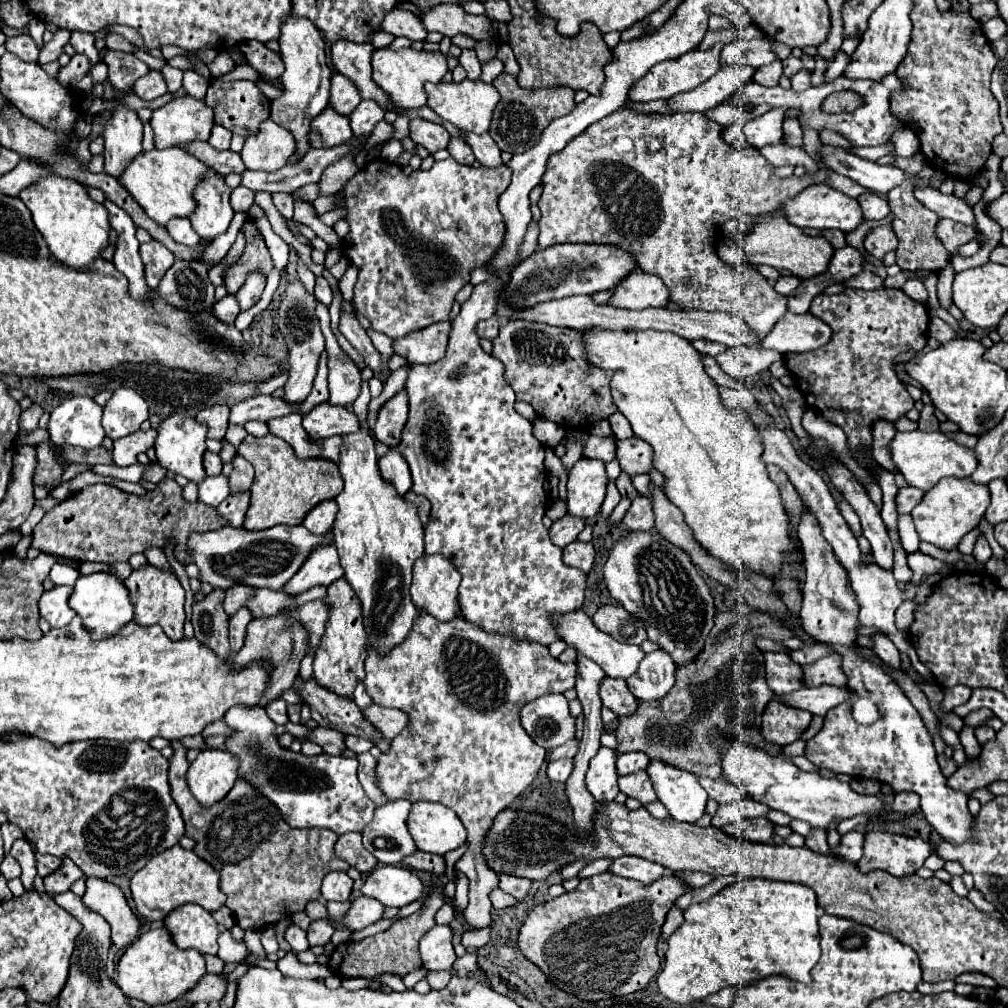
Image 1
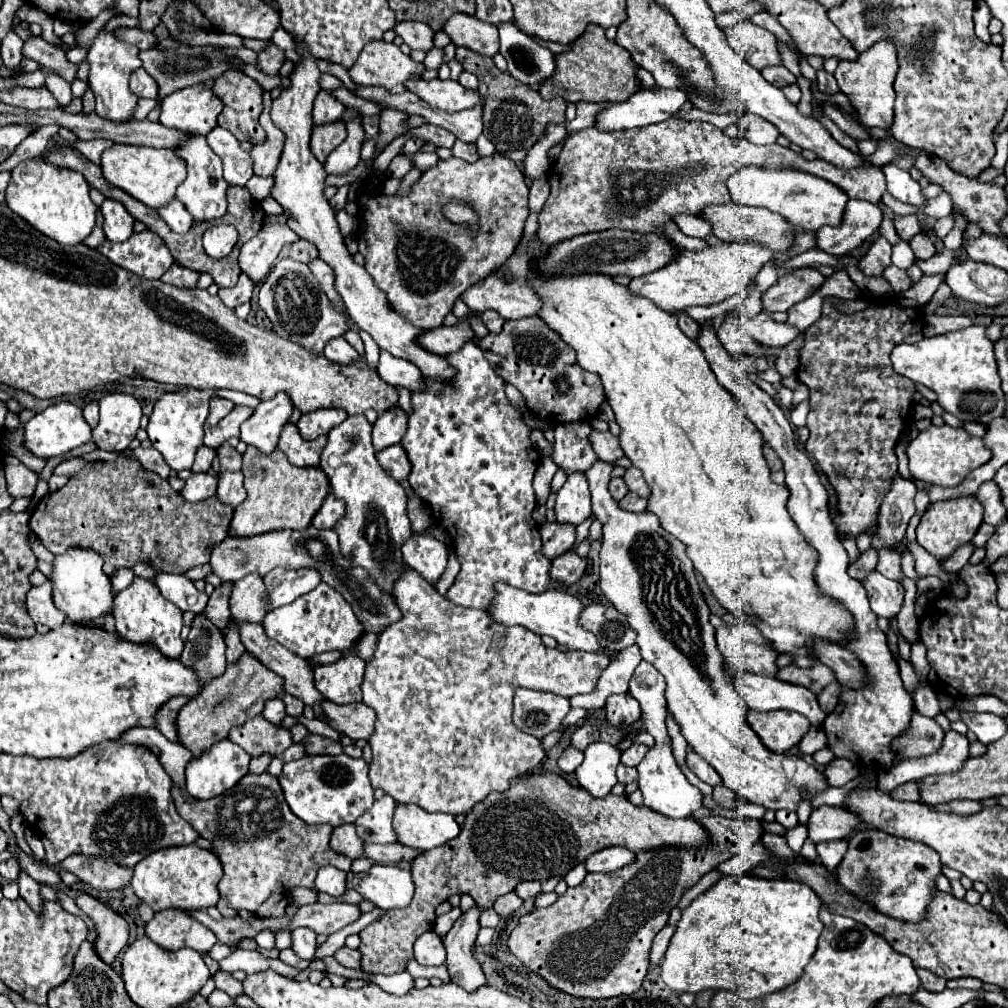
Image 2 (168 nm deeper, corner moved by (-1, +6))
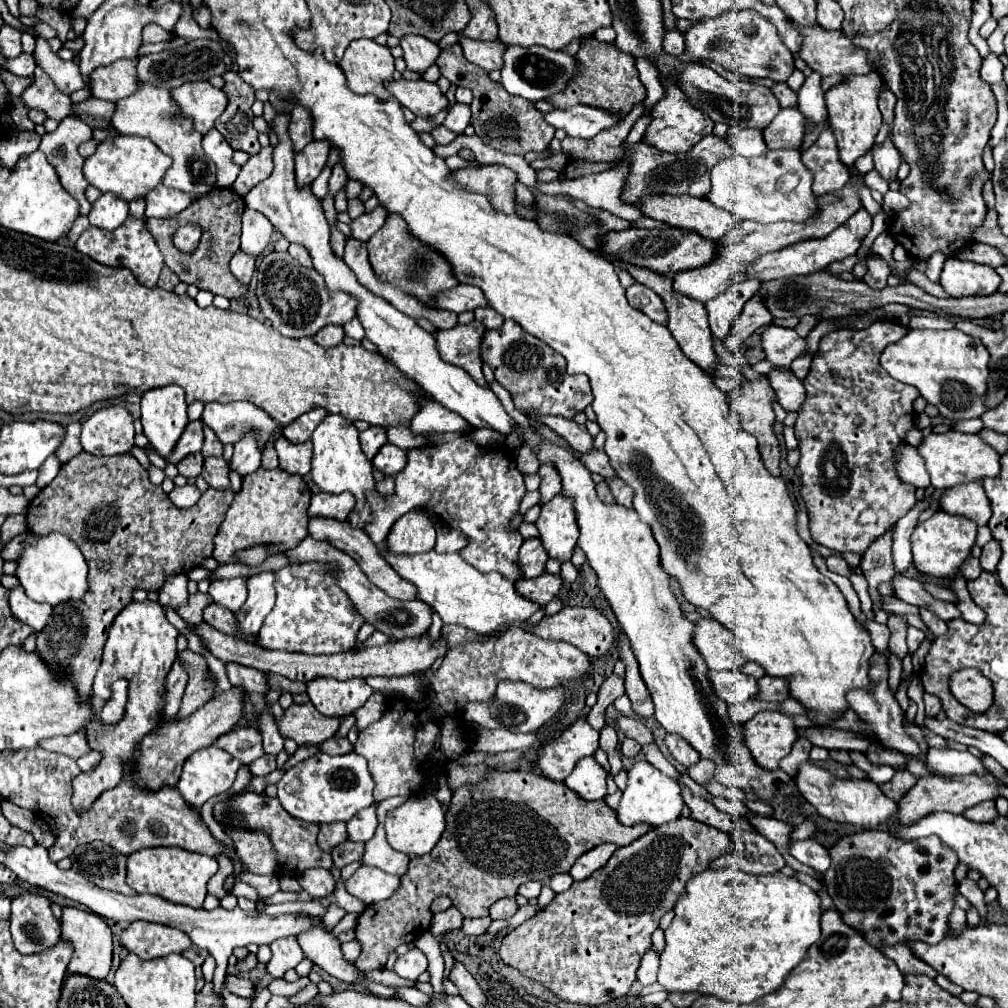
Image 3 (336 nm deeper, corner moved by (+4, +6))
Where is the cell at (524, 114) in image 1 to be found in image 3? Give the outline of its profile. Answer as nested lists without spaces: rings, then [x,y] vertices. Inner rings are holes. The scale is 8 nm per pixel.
[[[450,45],[446,49],[440,51],[436,65],[440,67],[442,75],[454,83],[454,85],[462,85],[462,87],[470,87],[474,93],[474,103],[472,103],[472,127],[476,129],[476,135],[490,147],[502,151],[502,153],[516,153],[516,155],[524,155],[528,151],[546,151],[550,141],[554,139],[554,127],[550,123],[546,123],[544,113],[538,111],[534,107],[532,101],[518,97],[518,95],[510,95],[500,83],[494,83],[488,75],[488,71],[472,65],[470,61],[466,61],[466,57],[462,55],[460,45]]]

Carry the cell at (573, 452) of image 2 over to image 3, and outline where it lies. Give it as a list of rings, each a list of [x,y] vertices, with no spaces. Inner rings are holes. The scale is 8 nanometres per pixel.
[[[552,461],[542,463],[538,473],[540,473],[540,477],[542,477],[542,485],[540,485],[542,501],[540,501],[540,503],[546,503],[546,501],[550,501],[554,495],[558,495],[558,493],[562,491],[560,473],[558,473],[558,469],[554,467],[554,463],[552,463]]]

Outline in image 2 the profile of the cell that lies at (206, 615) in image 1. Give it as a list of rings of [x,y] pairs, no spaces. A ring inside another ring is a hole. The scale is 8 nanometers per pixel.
[[[197,615],[191,627],[189,641],[179,657],[183,665],[197,673],[201,685],[219,677],[227,669],[225,661],[225,641],[223,633],[205,617]]]

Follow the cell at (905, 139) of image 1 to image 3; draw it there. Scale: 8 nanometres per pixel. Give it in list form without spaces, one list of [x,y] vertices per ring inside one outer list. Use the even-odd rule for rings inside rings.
[[[870,71],[866,75],[848,75],[848,77],[844,77],[844,81],[840,81],[838,85],[834,85],[826,91],[826,107],[828,107],[830,125],[832,125],[836,141],[838,141],[840,161],[846,167],[852,167],[854,161],[862,153],[872,149],[874,135],[882,127],[882,115],[880,115],[880,107],[878,107],[880,91],[882,91],[882,77],[878,71]]]

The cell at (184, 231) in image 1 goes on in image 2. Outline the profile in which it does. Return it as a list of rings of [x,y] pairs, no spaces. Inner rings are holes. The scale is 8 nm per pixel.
[[[177,199],[169,201],[169,205],[163,205],[157,209],[157,213],[163,217],[163,221],[175,231],[175,233],[187,233],[189,227],[193,225],[191,213],[185,209],[185,205]]]

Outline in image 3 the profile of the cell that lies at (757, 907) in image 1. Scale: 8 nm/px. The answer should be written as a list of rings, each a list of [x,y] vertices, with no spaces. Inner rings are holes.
[[[736,865],[724,869],[706,869],[692,877],[684,895],[674,905],[676,917],[666,933],[666,947],[660,957],[658,983],[672,991],[698,991],[724,1001],[752,1003],[780,989],[788,973],[806,957],[808,947],[820,937],[820,897],[796,877],[782,873],[750,875]]]

